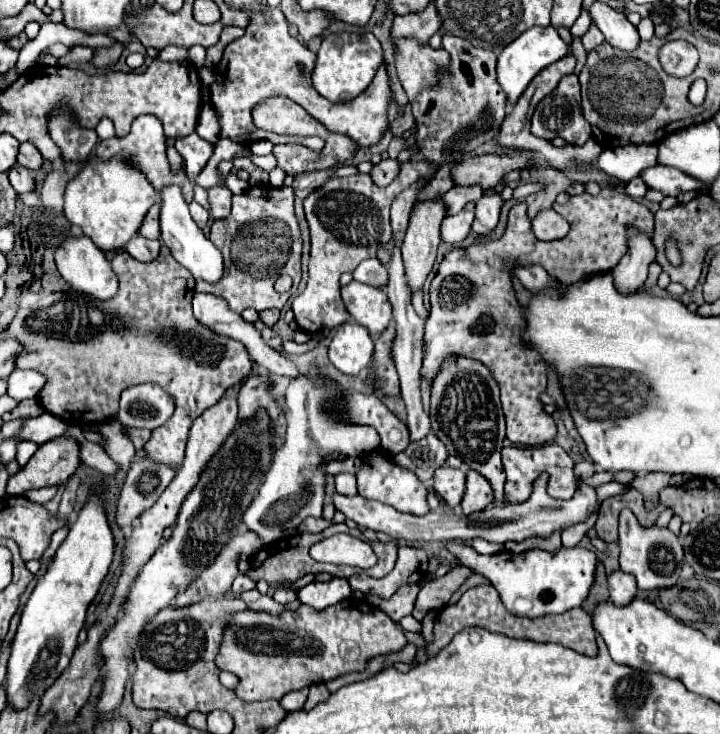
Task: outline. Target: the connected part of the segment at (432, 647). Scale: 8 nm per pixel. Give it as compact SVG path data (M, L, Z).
M486 584L466 590L456 604L440 610L440 614L434 620L434 644L428 644L428 656L434 656L438 650L442 650L464 626L480 626L490 632L500 632L512 638L528 638L534 642L556 642L584 656L594 656L598 652L594 630L590 626L590 614L584 612L582 608L572 608L564 614L550 614L540 618L520 618L510 614L504 608L496 588L492 584Z

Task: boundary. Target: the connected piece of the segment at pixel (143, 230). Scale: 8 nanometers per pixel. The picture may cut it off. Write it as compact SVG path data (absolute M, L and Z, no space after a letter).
M154 204L154 206L148 210L148 214L146 214L146 218L144 218L144 222L142 222L140 230L138 230L138 234L142 234L144 238L152 238L152 240L158 240L158 238L160 238L158 210L160 210L160 204Z

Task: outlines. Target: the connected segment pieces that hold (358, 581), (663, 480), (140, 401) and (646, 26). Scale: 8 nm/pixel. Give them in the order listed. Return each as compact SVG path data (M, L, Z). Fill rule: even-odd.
M402 546L398 550L398 560L394 570L384 578L370 578L366 574L354 574L348 578L352 590L362 594L378 594L380 598L390 598L402 584L410 580L422 580L428 570L428 556L420 546Z
M658 472L658 474L646 474L646 476L634 476L632 482L628 482L630 488L634 490L640 490L648 504L654 506L654 498L658 496L658 490L666 488L668 486L668 480L670 480L670 474L664 474L664 472Z
M138 384L122 392L118 420L130 428L160 428L174 414L174 398L158 384Z
M642 18L640 24L636 26L636 30L638 30L640 40L650 40L654 36L654 24L650 22L650 18Z

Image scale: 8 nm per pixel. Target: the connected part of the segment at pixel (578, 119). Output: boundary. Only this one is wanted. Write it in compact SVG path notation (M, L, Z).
M570 74L570 76L562 78L560 86L552 94L542 98L542 102L538 104L538 108L536 108L534 116L532 116L532 134L538 136L538 138L544 138L544 140L554 140L556 136L560 136L572 146L584 146L584 142L592 136L590 124L582 116L580 84L578 84L576 74Z

